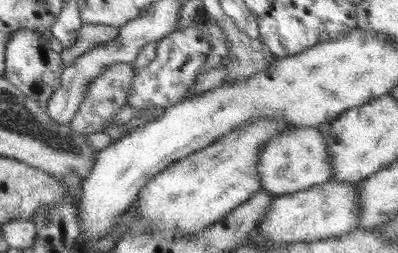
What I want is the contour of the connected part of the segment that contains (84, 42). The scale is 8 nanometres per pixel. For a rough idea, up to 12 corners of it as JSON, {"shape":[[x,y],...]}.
{"shape":[[82,24],[75,44],[60,53],[64,66],[95,45],[111,42],[119,29]]}

